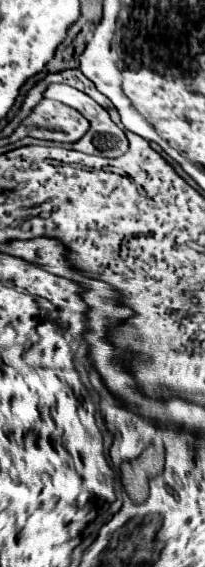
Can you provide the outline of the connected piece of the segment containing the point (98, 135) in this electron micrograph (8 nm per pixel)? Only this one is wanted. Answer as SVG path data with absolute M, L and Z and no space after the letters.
M53 83L47 87L43 96L77 109L91 123L89 133L85 133L79 141L75 141L71 145L61 145L61 147L67 147L67 149L73 149L73 151L83 151L83 153L89 153L89 155L99 155L99 157L119 157L119 155L123 155L127 151L125 133L111 121L109 113L99 103L95 103L91 97L87 97L85 93L81 93L81 91L77 91L77 89L69 85Z

